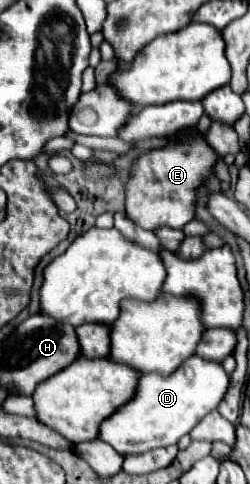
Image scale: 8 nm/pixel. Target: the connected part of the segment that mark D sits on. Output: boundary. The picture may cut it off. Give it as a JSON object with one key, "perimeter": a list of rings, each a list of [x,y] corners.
{"perimeter":[[[190,356],[174,374],[160,376],[160,374],[142,374],[140,382],[136,386],[134,396],[126,402],[126,406],[118,408],[118,412],[112,412],[102,424],[98,438],[108,442],[118,454],[142,454],[154,448],[164,448],[170,444],[176,444],[184,434],[188,434],[208,412],[218,408],[224,392],[228,388],[228,374],[224,372],[220,362],[206,362],[198,356]]]}

